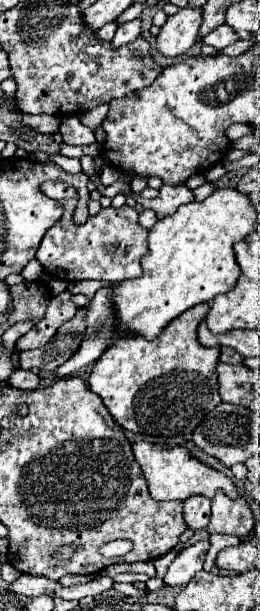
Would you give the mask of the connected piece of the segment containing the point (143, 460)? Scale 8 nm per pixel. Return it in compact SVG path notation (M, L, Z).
M141 441L141 443L133 445L133 453L135 453L137 463L143 469L143 475L147 479L147 483L149 483L149 493L157 501L185 501L185 499L189 499L193 495L203 495L207 499L213 499L213 495L219 489L231 499L239 497L233 481L225 473L215 471L215 469L199 463L195 457L191 457L187 453L185 447L175 445L171 449L165 449L165 447Z

